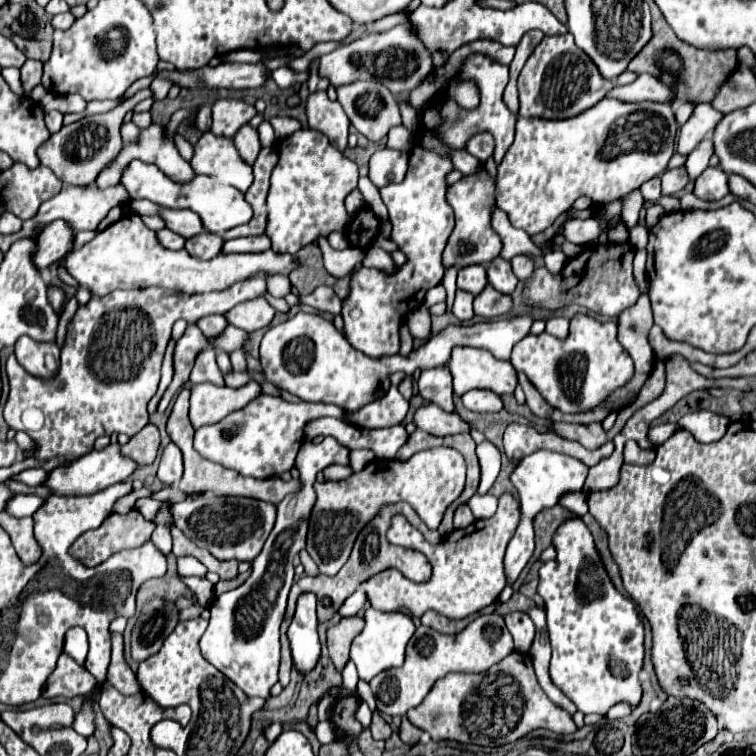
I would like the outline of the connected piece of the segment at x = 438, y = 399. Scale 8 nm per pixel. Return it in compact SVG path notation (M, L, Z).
M436 367L436 369L422 371L420 379L418 379L418 393L424 399L442 407L444 411L454 411L452 377L450 377L448 371L450 369L446 369L446 367Z

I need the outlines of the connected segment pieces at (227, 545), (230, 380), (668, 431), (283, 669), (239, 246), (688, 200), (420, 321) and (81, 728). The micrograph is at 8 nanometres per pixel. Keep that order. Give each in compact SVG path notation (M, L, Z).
M196 497L172 503L170 515L174 525L182 529L186 537L190 537L198 547L208 547L216 559L254 561L274 527L276 505L246 497Z
M232 370L230 373L223 375L225 380L225 385L231 388L239 388L250 380L250 375L248 372L238 372Z
M666 423L666 425L652 427L652 429L650 429L650 441L654 441L656 445L662 445L676 429L678 429L676 423Z
M282 645L282 659L280 659L280 683L286 687L290 681L290 669L292 669L292 659L290 651L286 645Z
M256 235L256 237L240 237L226 241L222 247L222 253L262 253L270 249L270 237Z
M687 193L680 198L680 209L682 211L692 210L692 209L703 209L703 210L712 210L718 209L728 203L732 203L732 201L736 201L732 195L728 195L728 197L724 197L722 201L704 201L696 197L693 193Z
M418 307L416 311L412 311L408 315L408 329L410 329L410 335L412 339L416 341L424 341L430 337L432 333L432 319L430 319L430 313L428 313L428 307Z
M86 699L88 703L82 707L82 711L76 715L76 719L74 719L74 729L80 733L80 735L84 735L84 737L90 737L92 735L92 731L94 731L94 713L92 713L92 709L90 709L90 701L92 699Z

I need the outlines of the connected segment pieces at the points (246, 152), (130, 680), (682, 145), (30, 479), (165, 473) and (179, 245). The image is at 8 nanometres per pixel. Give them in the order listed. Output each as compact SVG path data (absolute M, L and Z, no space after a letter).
M244 125L244 127L236 133L236 137L234 137L234 145L236 145L240 157L242 157L248 165L252 165L252 163L256 161L258 153L260 153L258 131L252 129L250 125Z
M112 633L111 661L108 667L107 680L124 695L140 693L136 671L128 665L124 657L124 639L118 633Z
M708 103L696 105L690 119L680 129L678 153L688 155L692 149L696 149L696 145L706 137L706 133L714 131L714 127L718 125L720 119L722 119L722 113L718 113L712 105L708 105Z
M26 469L18 475L14 475L14 479L22 479L24 485L42 485L46 479L46 471L44 469Z
M170 443L162 453L160 467L158 467L158 479L164 485L176 485L182 479L182 453L174 443Z
M170 229L158 231L158 239L162 241L162 245L164 245L166 249L184 249L184 243L186 243L184 237L180 237L178 233L174 233L174 231L170 231Z

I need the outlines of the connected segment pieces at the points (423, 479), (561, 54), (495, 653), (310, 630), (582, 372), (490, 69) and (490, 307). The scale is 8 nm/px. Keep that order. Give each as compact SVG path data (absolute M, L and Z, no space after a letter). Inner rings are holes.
M446 447L414 453L408 461L374 459L348 479L322 483L316 481L314 490L317 499L310 518L306 551L316 561L322 575L334 575L350 559L358 533L382 511L382 505L406 501L430 529L438 529L448 505L452 505L462 493L464 483L464 459L458 451Z
M570 33L558 37L544 37L534 49L518 77L520 111L518 117L546 117L568 119L594 107L612 89L612 81L602 79L590 57L576 47Z
M492 613L492 615L478 615L470 627L456 635L442 635L434 629L428 629L420 625L414 633L414 637L408 643L406 649L406 661L398 669L388 669L376 675L370 681L370 687L374 693L378 693L376 703L378 711L386 713L390 717L394 715L406 715L406 711L418 707L424 697L430 693L434 681L446 677L446 673L482 673L488 671L490 665L496 665L502 661L514 647L514 639L510 631L504 625L504 617ZM386 685L386 689L382 689Z
M304 593L298 599L296 615L288 627L288 641L292 649L294 667L298 673L310 673L320 659L320 639L318 639L318 619L316 619L316 595Z
M576 313L570 321L570 335L566 341L556 339L548 333L528 335L512 351L512 365L518 371L524 371L542 397L562 413L588 413L602 405L616 389L624 387L634 377L634 361L618 341L618 321L598 321L590 315Z
M472 55L472 57L468 57L468 61L462 67L462 77L478 83L478 87L480 87L480 107L474 109L474 111L466 111L466 109L460 109L454 101L450 101L446 97L440 97L440 101L442 101L440 109L442 109L444 125L442 125L442 129L436 131L436 135L446 145L456 147L456 149L464 149L464 143L472 135L490 131L492 137L494 137L494 143L496 143L494 159L496 159L496 163L500 163L502 157L506 155L508 147L514 141L514 125L516 125L516 115L502 101L502 93L504 93L504 87L508 83L508 67L500 65L500 63L496 63L496 61L492 61L490 57L484 57L484 55Z
M488 285L476 299L474 299L474 313L484 319L494 319L500 315L510 313L512 297L498 293L492 285Z

